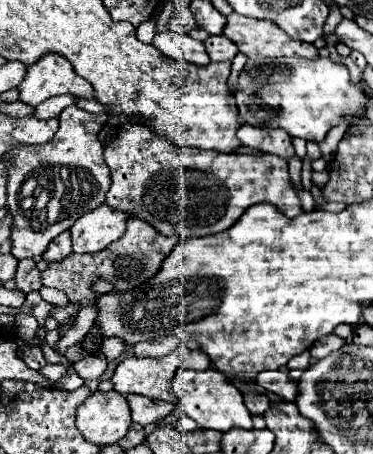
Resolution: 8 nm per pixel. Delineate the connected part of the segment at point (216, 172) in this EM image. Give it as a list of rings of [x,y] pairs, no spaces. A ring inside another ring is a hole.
[[[124,123],[118,127],[116,135],[110,143],[104,145],[104,159],[110,167],[112,185],[106,195],[106,205],[110,209],[128,213],[138,217],[152,227],[156,227],[162,235],[176,235],[180,239],[186,237],[206,237],[214,233],[222,233],[230,229],[238,217],[256,203],[272,203],[286,217],[298,217],[302,213],[300,199],[290,185],[288,163],[276,155],[234,155],[234,153],[216,153],[202,151],[194,147],[174,147],[174,143],[166,143],[162,135],[154,135],[150,127]]]

